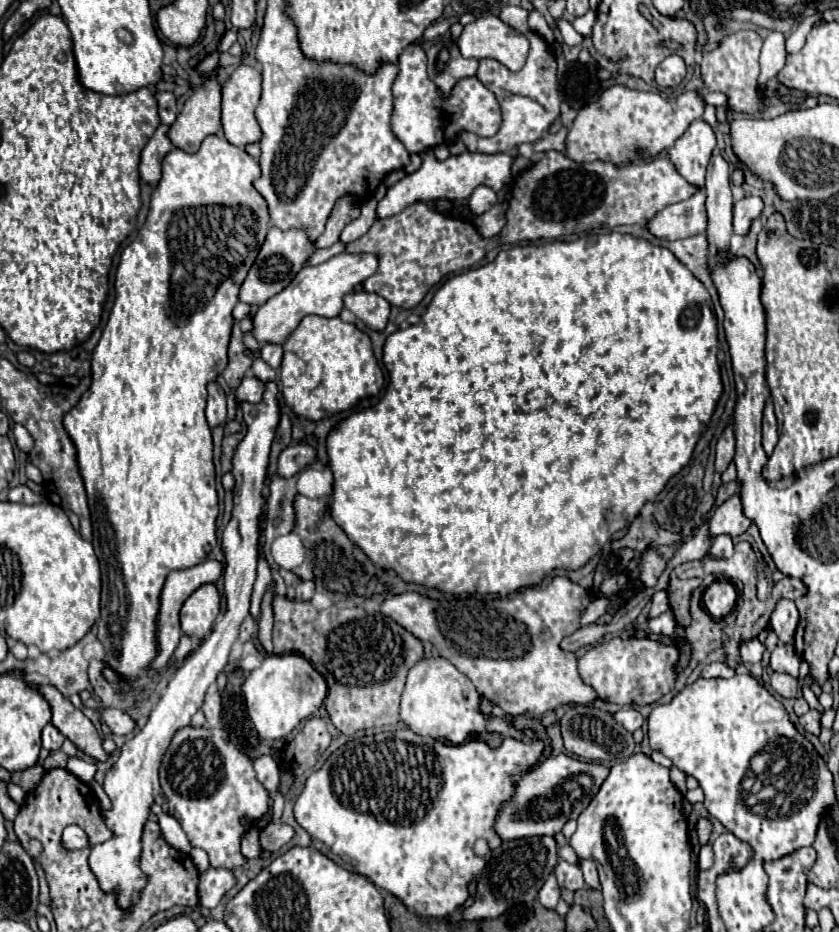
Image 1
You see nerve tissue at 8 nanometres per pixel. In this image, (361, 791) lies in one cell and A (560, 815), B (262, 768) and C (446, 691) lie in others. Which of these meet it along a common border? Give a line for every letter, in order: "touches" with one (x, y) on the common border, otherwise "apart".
A: touches (507, 802)
B: apart
C: touches (438, 739)

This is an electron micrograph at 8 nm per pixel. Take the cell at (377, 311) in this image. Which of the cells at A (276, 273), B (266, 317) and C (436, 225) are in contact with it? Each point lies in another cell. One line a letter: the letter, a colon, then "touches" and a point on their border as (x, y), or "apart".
A: apart
B: touches (344, 295)
C: touches (379, 295)

